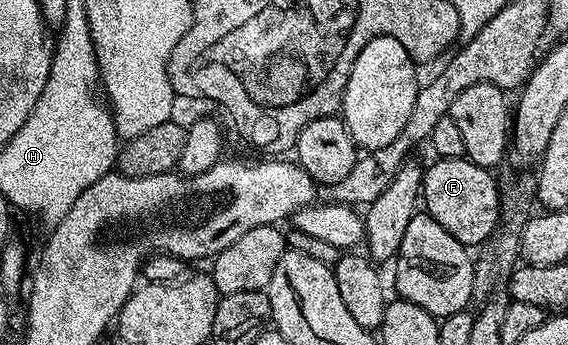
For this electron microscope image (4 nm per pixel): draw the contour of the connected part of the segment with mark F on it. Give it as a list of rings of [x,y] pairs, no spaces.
[[[464,157],[462,159],[440,159],[434,160],[432,167],[428,166],[423,173],[423,189],[421,192],[422,206],[427,206],[430,222],[437,224],[441,229],[453,233],[457,241],[464,245],[471,243],[483,243],[491,234],[496,234],[495,226],[501,223],[501,190],[495,184],[495,179],[490,170]]]

